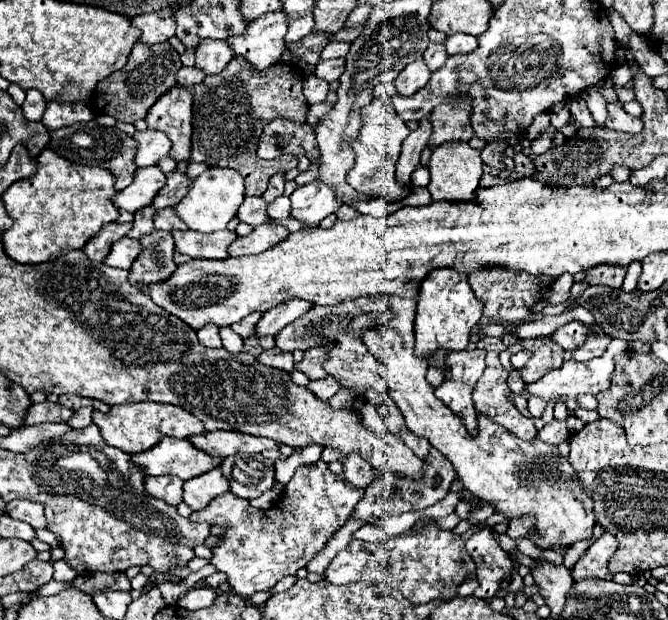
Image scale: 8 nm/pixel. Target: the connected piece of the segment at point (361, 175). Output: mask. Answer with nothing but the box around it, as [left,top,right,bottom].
[348,97,414,201]

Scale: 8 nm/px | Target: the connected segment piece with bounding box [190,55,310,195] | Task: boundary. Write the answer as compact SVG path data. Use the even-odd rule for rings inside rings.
M234 55L228 67L220 75L208 75L202 83L192 87L194 95L194 133L190 161L202 161L212 167L232 167L246 183L246 195L262 195L268 187L268 179L274 173L294 169L296 157L278 157L272 161L256 155L256 143L266 123L274 117L286 117L296 123L304 123L310 111L302 95L304 75L290 63L276 63L268 69L256 71L246 59Z

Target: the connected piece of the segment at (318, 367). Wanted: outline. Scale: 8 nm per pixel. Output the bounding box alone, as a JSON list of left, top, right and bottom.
[296,347,328,379]

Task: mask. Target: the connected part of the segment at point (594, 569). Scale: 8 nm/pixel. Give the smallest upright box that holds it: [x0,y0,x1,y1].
[572,533,618,581]

